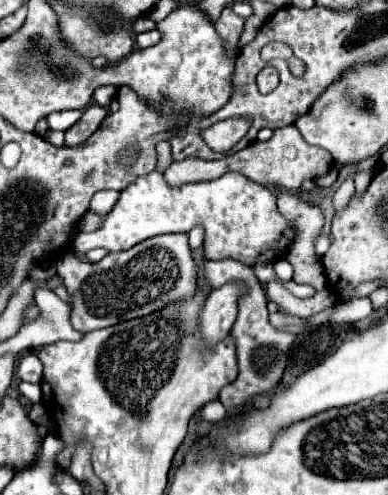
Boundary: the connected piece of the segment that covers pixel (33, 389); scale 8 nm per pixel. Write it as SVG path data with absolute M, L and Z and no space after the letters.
M21 382L19 384L19 392L31 400L31 402L39 402L41 400L41 386L39 384L29 384L29 382Z

